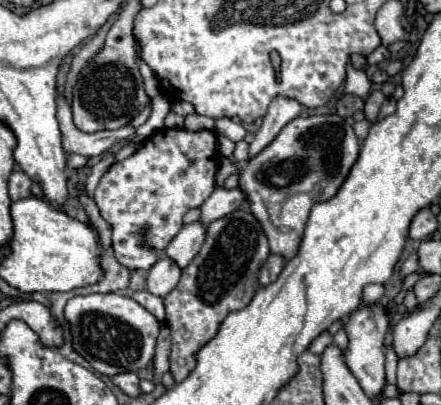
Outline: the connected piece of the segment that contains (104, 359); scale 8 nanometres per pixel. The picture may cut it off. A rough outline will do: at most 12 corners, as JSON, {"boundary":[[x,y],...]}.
{"boundary":[[123,294],[65,306],[73,348],[105,376],[155,354],[157,318]]}

